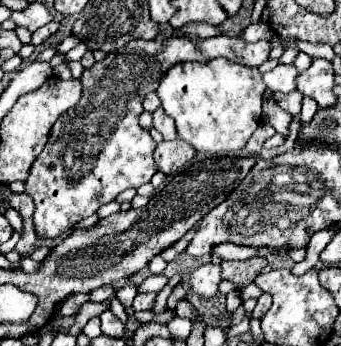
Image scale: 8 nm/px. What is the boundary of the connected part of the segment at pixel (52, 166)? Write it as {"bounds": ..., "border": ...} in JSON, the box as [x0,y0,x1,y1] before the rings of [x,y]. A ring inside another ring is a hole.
{"bounds":[26,36,270,238],"border":[[[174,36],[166,38],[162,42],[158,40],[132,40],[122,50],[110,52],[102,62],[96,62],[92,68],[84,70],[80,82],[84,86],[82,98],[78,106],[70,108],[58,122],[54,124],[50,138],[42,150],[42,154],[34,160],[30,168],[30,176],[26,180],[26,192],[34,198],[36,210],[34,210],[34,224],[38,238],[58,238],[64,236],[68,230],[72,230],[74,224],[80,220],[92,216],[100,206],[116,200],[116,196],[126,188],[140,188],[142,184],[150,182],[150,178],[156,174],[158,166],[152,158],[152,152],[156,148],[156,142],[144,130],[138,122],[140,114],[144,112],[142,100],[146,96],[146,90],[156,90],[162,76],[170,66],[176,62],[188,62],[198,60],[206,62],[210,58],[224,56],[236,64],[244,66],[260,66],[270,58],[270,40],[260,42],[244,42],[242,38],[230,38],[230,36],[214,36],[206,40],[192,40],[186,36]]]}

